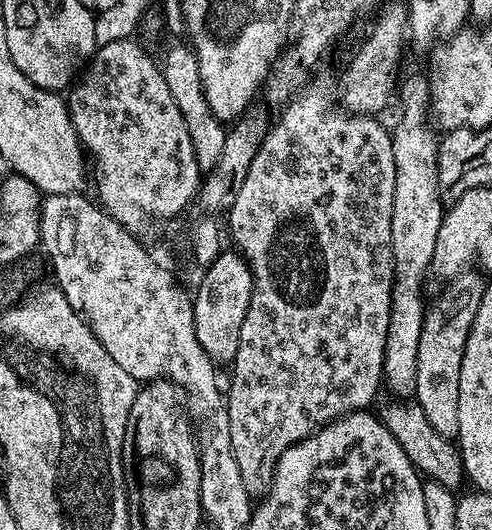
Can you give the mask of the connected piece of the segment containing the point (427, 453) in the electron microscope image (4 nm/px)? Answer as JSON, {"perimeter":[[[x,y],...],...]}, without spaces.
{"perimeter":[[[387,398],[391,400],[380,399],[377,404],[377,415],[379,420],[397,438],[401,450],[415,465],[416,469],[424,477],[441,482],[441,486],[452,490],[459,490],[464,487],[465,473],[463,470],[463,456],[459,453],[458,447],[452,441],[447,440],[425,418],[425,410],[415,403],[411,398]]]}

